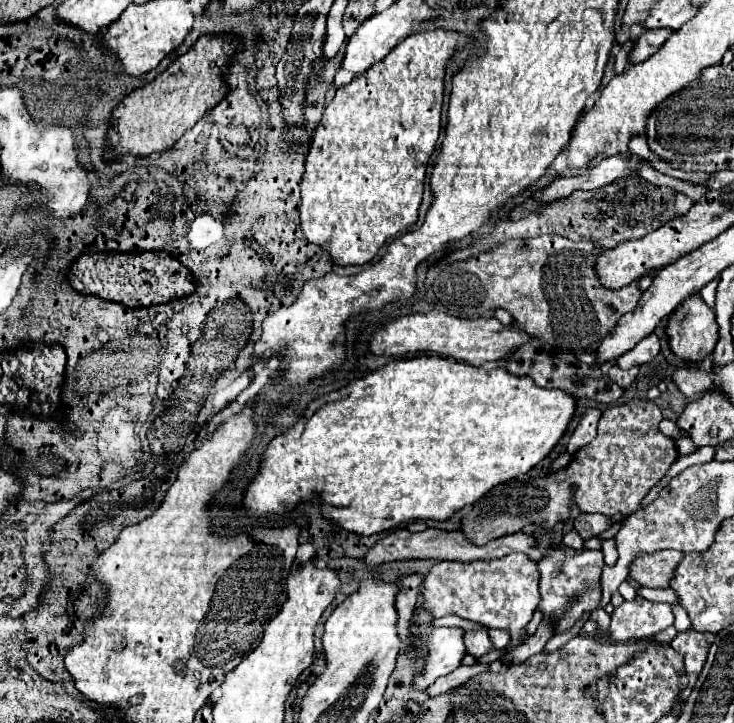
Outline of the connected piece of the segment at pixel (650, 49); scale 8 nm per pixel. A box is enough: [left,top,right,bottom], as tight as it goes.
[629,29,671,63]

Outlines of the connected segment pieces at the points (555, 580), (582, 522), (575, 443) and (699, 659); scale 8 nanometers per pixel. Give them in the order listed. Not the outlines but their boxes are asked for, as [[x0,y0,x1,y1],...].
[[537,549,603,633],[573,513,611,539],[567,408,602,455],[671,629,713,675]]

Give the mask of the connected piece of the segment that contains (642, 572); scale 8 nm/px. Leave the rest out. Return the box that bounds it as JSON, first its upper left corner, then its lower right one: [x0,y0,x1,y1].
[629,551,683,587]

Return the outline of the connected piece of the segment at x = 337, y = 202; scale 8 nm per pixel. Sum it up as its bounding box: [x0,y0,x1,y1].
[301,31,469,265]

